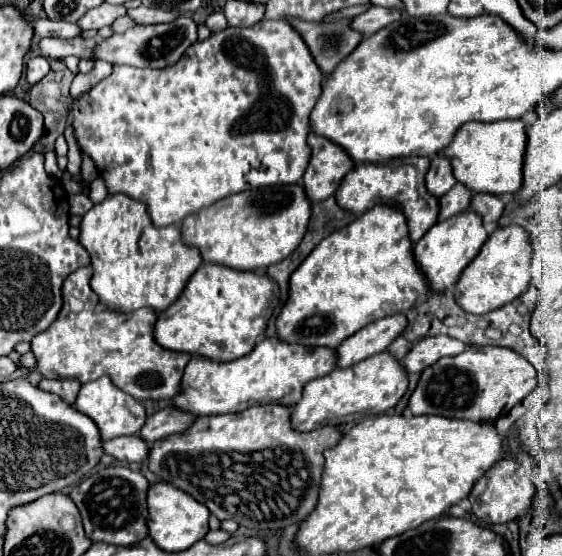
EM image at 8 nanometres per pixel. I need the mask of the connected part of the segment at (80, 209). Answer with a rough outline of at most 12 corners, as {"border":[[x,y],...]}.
{"border":[[70,195],[70,213],[84,215],[92,209],[88,195]]}

